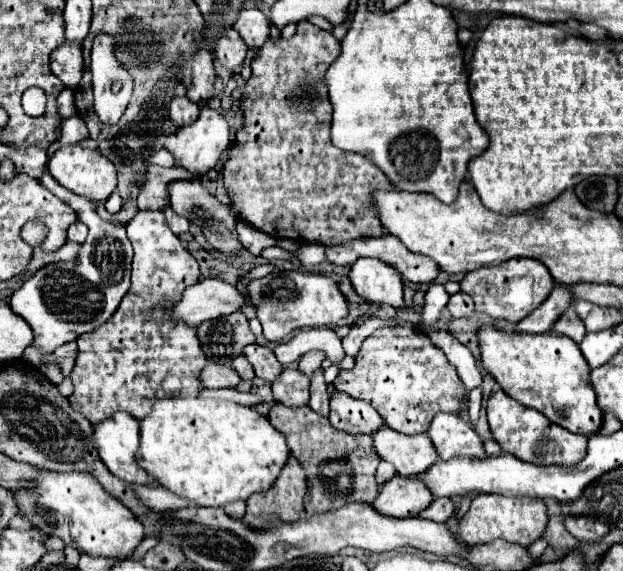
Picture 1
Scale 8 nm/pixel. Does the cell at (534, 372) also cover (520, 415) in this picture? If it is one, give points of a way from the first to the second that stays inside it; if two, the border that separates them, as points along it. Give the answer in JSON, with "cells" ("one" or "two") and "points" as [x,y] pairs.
{"cells":"two","points":[[500,388],[515,399],[515,401],[531,409],[536,409],[539,413],[545,415],[549,421],[559,426]]}

